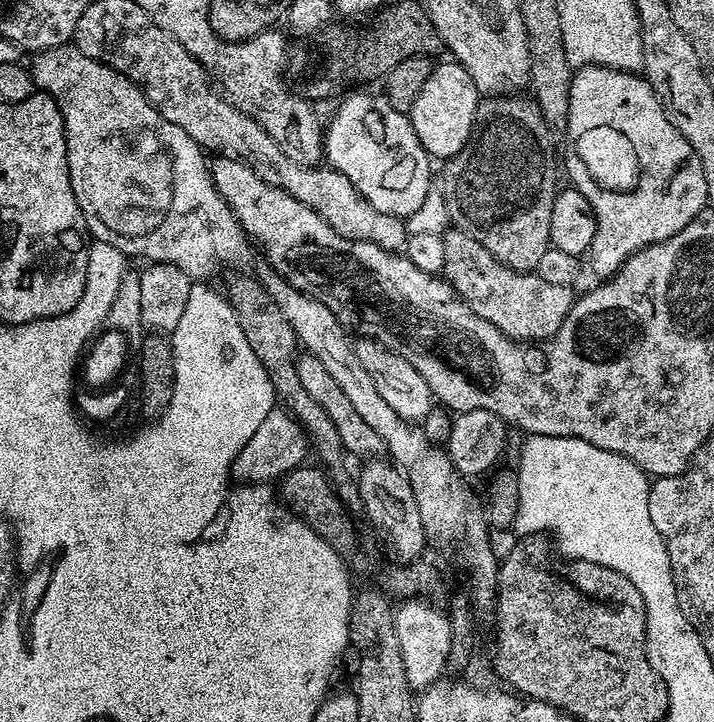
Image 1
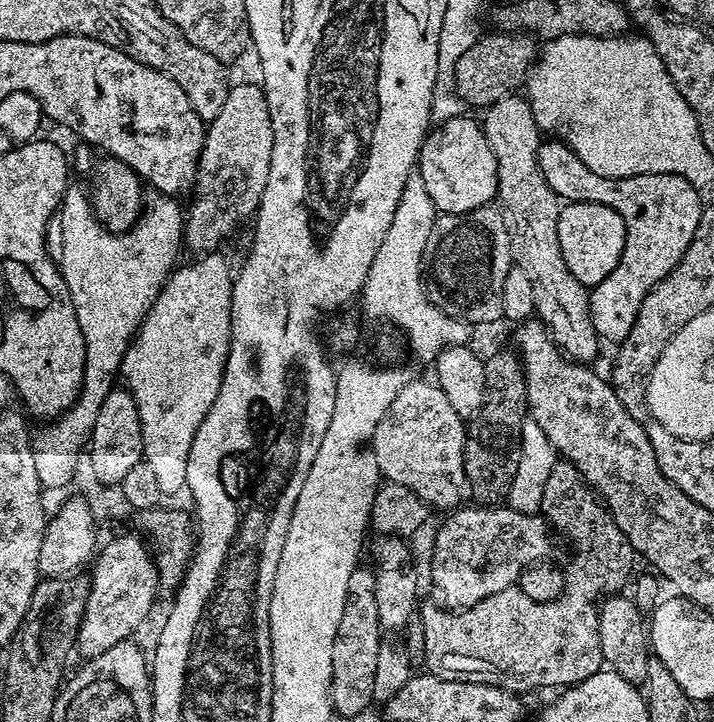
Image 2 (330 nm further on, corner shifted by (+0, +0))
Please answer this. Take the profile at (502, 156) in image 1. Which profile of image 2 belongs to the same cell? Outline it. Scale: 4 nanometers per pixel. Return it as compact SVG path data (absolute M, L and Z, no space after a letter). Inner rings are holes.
M489 206L487 208L479 208L473 212L467 212L466 214L437 215L436 221L434 222L434 230L430 230L430 238L426 238L423 267L426 269L426 291L428 293L428 298L438 310L442 310L450 318L463 320L464 323L473 326L479 326L479 324L492 324L496 319L499 321L504 314L504 311L502 310L502 286L506 282L506 274L513 268L513 266L512 233L505 213L501 211L499 207Z

